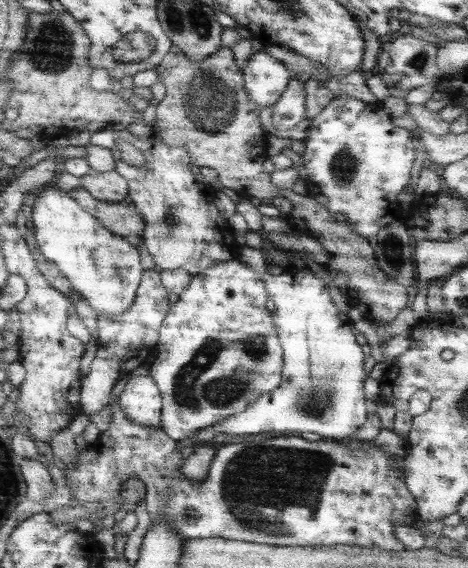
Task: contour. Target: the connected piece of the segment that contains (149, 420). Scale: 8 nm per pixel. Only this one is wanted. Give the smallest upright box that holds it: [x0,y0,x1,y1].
[117,375,161,429]

